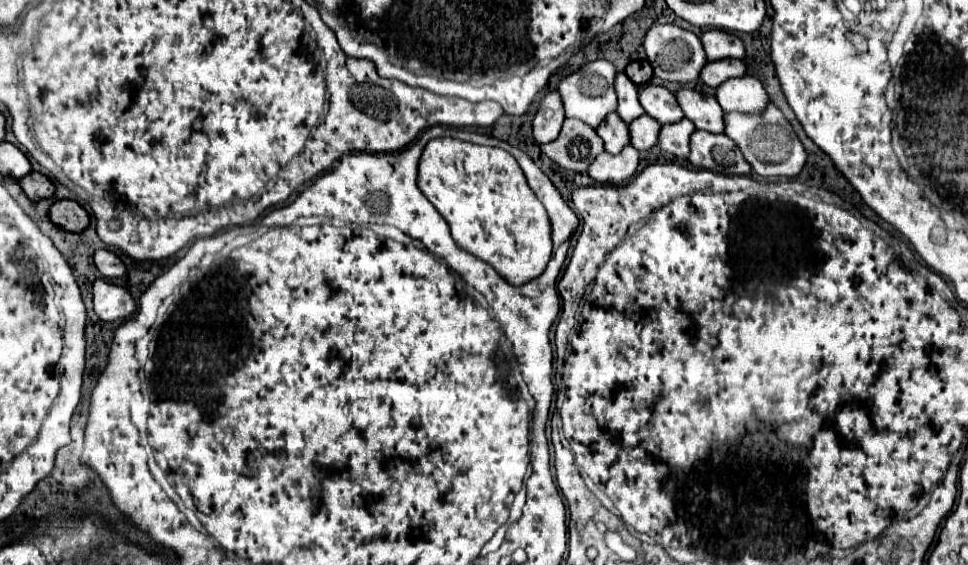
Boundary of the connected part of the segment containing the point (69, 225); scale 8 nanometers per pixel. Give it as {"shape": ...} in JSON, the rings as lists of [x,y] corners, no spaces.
{"shape":[[[70,199],[56,201],[50,207],[50,219],[58,227],[72,231],[72,233],[82,233],[90,223],[88,211],[82,205],[78,205],[76,201],[70,201]]]}

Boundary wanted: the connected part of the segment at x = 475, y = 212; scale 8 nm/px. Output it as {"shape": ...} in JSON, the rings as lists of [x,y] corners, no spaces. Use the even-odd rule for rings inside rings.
{"shape":[[[450,137],[432,139],[420,157],[418,187],[450,225],[456,245],[492,265],[508,283],[524,285],[548,265],[552,253],[548,213],[508,151]]]}

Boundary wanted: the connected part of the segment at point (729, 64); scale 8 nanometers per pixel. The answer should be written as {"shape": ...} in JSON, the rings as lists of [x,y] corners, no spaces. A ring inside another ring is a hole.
{"shape":[[[722,59],[722,61],[706,63],[706,67],[700,73],[700,79],[708,87],[718,87],[728,79],[736,79],[736,77],[744,77],[744,75],[746,75],[746,63],[744,61]]]}

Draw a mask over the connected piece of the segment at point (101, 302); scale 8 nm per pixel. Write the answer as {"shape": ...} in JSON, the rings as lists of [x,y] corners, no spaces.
{"shape":[[[106,279],[94,281],[94,311],[102,321],[126,319],[136,311],[136,301],[126,287],[114,285]]]}

